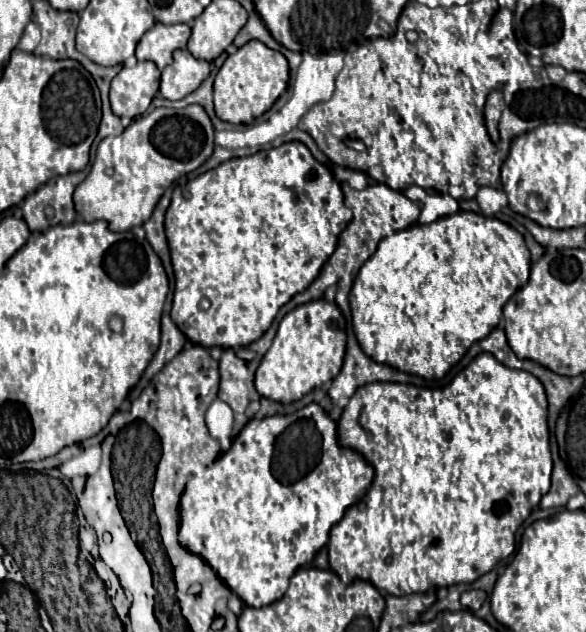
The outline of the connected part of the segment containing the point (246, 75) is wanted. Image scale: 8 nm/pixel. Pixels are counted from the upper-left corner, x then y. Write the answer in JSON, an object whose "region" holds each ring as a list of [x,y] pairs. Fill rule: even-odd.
{"region":[[[261,41],[245,43],[235,55],[229,55],[215,77],[215,113],[229,123],[253,123],[273,107],[287,89],[289,63],[283,53],[269,49]]]}

